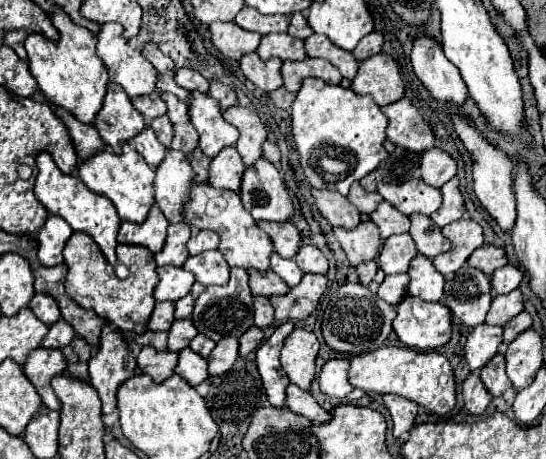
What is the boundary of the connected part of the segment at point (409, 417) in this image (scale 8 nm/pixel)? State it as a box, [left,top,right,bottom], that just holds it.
[385,395,419,439]

